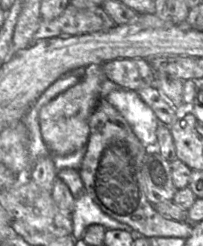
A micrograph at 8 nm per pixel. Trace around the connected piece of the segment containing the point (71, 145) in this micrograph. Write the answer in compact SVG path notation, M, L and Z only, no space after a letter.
M101 65L88 66L89 72L79 84L59 94L39 112L43 141L52 155L68 155L86 146L90 127L89 117L101 99L101 87L108 80Z

